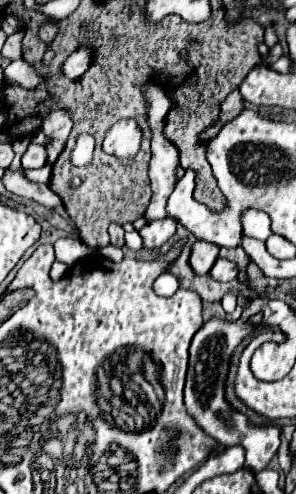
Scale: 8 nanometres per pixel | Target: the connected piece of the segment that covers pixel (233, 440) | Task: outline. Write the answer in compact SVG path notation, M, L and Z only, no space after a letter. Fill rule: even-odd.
M211 317L209 321L205 321L201 325L201 329L195 333L191 347L189 347L185 407L187 407L187 413L195 419L195 423L201 427L201 431L211 435L225 447L245 445L245 451L247 451L245 469L261 471L269 465L269 461L275 457L275 453L279 449L279 427L277 425L265 427L265 425L251 423L245 413L235 411L231 407L231 403L225 399L225 379L229 375L233 351L253 331L255 331L255 325L245 319L227 321L223 317Z

